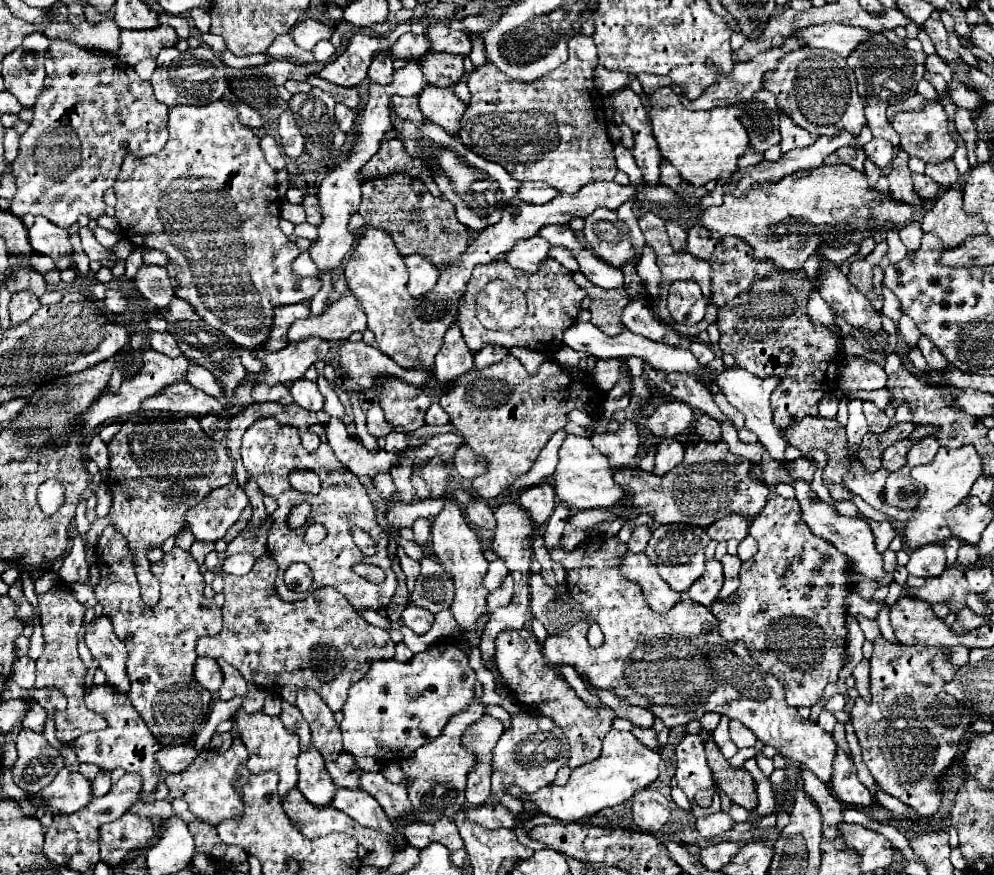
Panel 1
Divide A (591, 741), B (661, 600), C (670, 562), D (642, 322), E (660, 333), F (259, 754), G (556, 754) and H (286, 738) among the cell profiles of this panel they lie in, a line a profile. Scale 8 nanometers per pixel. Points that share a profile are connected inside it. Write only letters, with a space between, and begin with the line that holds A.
A
B
C
D E
F H
G

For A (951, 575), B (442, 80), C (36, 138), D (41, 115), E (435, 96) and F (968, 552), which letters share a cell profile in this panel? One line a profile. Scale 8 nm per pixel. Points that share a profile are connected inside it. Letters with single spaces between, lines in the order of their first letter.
A
B
C D
E
F

